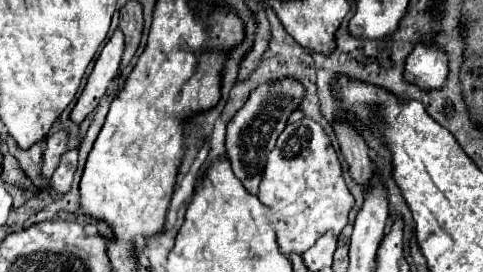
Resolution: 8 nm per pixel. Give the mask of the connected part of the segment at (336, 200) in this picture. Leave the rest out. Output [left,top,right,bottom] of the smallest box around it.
[257,118,355,256]

